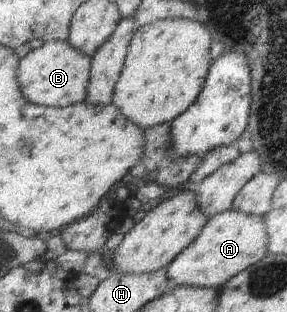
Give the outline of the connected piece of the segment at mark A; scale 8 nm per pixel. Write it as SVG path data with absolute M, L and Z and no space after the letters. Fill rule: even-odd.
M234 209L213 216L198 238L180 256L167 267L167 274L172 283L180 286L216 287L222 288L231 278L258 264L269 252L269 230L262 215L249 215Z

